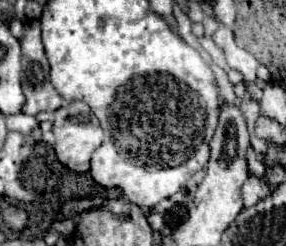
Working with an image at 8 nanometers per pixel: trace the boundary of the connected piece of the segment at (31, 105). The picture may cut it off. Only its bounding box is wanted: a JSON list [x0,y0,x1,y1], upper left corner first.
[21,21,63,115]

